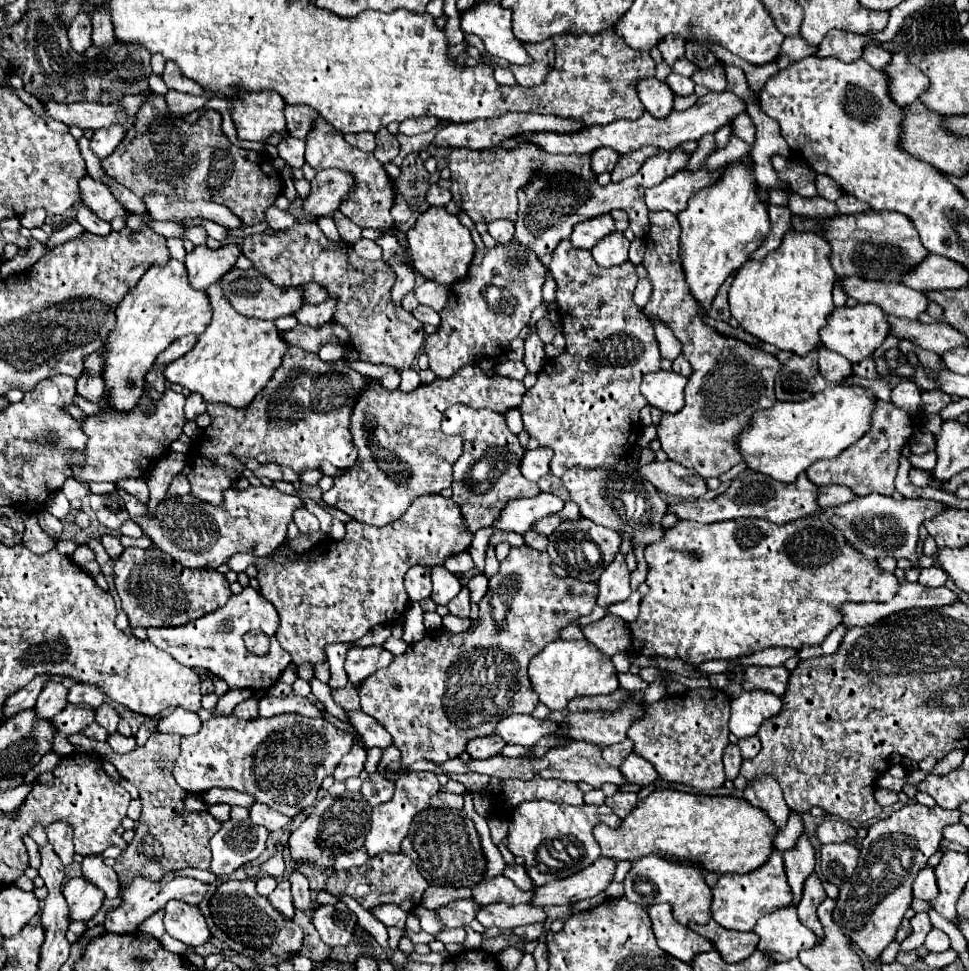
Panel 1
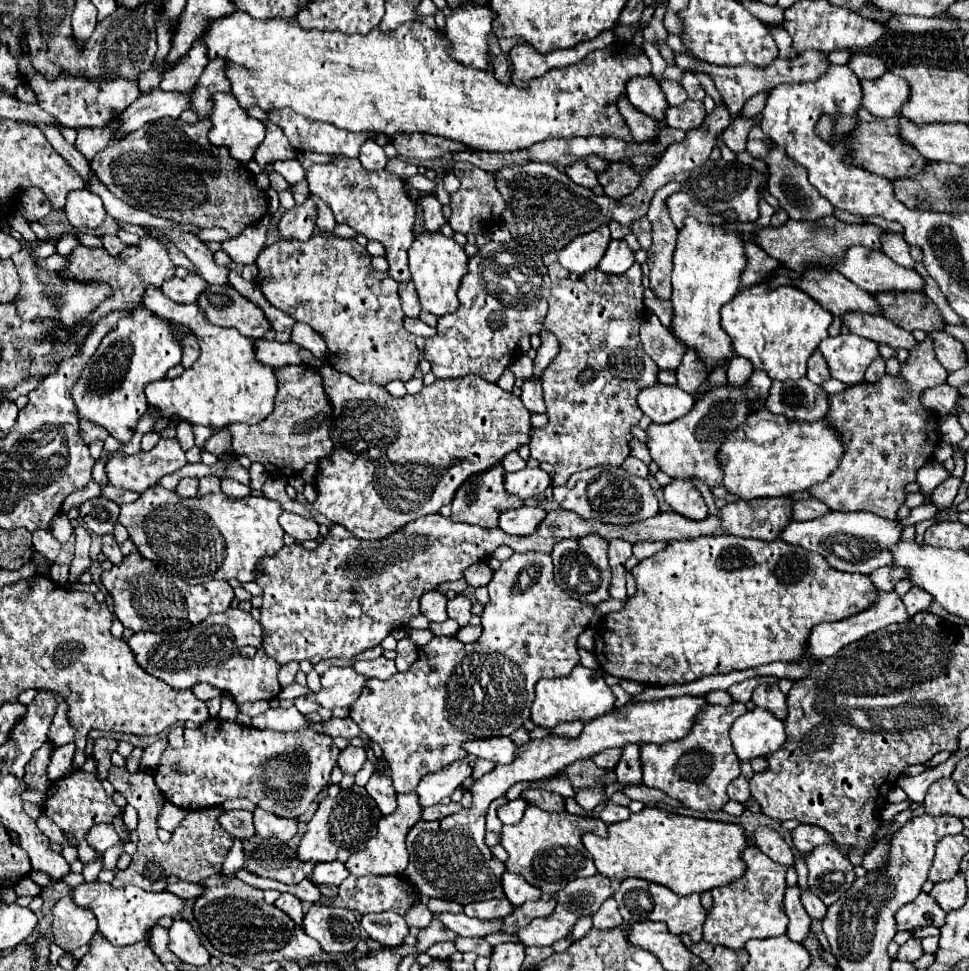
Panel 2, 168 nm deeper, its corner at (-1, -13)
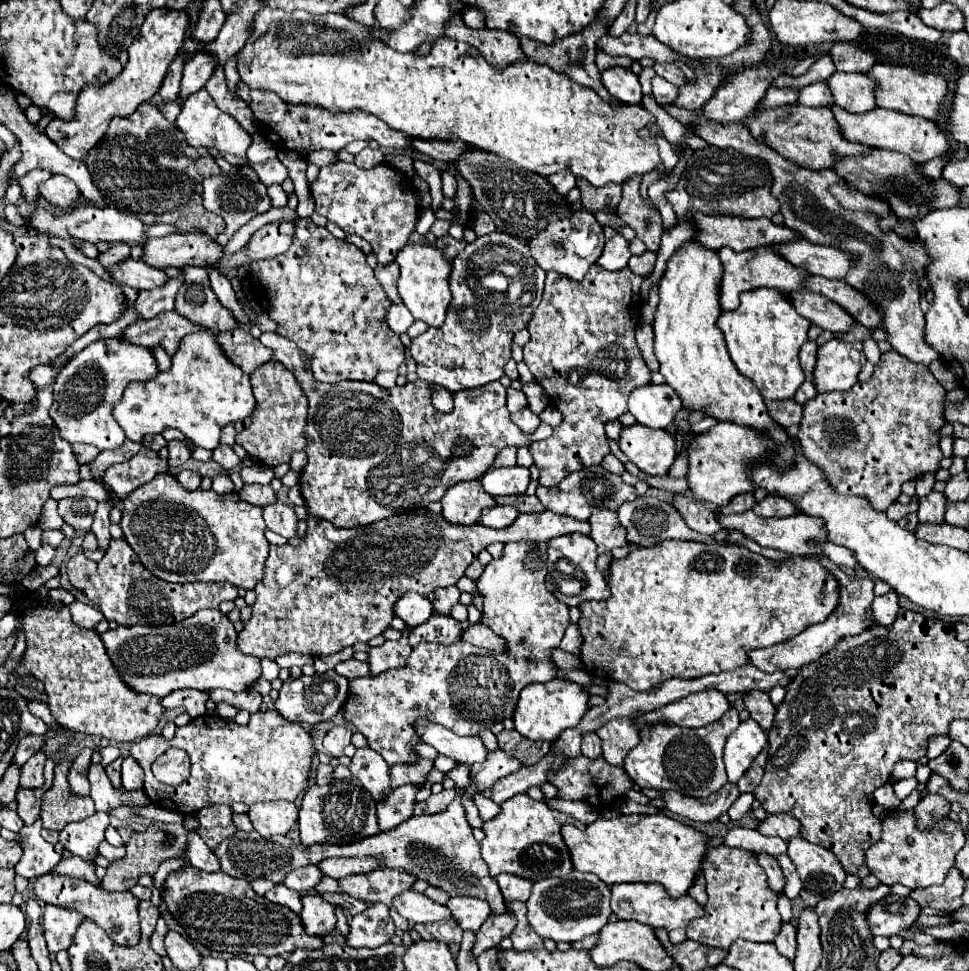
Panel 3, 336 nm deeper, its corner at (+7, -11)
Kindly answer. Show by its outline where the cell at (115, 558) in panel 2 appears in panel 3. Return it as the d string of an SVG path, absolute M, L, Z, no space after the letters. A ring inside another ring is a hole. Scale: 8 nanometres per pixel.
M99 502L99 508L93 516L93 530L95 530L95 536L97 536L99 546L103 550L107 550L109 540L111 540L111 536L109 536L109 524L111 524L109 522L109 512L111 512L111 508L113 508L111 502Z

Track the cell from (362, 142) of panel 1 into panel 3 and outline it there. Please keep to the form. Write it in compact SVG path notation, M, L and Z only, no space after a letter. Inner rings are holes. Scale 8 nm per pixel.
M365 148L361 150L357 156L355 156L355 164L359 168L373 168L373 166L379 166L385 162L385 154L381 150L371 150L371 148Z

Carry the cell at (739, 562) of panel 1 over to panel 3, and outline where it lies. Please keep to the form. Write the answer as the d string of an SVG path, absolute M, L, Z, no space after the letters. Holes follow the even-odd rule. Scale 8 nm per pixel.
M663 542L663 544L655 544L651 548L635 548L629 552L627 558L623 560L611 560L609 564L609 574L607 574L607 584L611 588L611 598L605 602L583 602L579 604L581 610L581 618L577 622L579 632L583 636L583 644L581 644L581 662L585 666L585 670L593 676L593 678L605 678L605 680L617 680L623 682L627 686L631 686L633 690L639 692L647 692L651 688L655 688L657 684L669 680L669 678L685 678L685 680L693 680L705 674L719 674L723 670L731 670L737 666L745 666L747 664L747 652L753 648L765 648L771 644L779 644L783 640L791 640L791 636L797 636L799 632L803 632L803 628L823 622L837 606L839 602L839 584L837 580L821 568L821 564L817 564L815 560L807 560L807 558L799 558L795 556L793 560L787 562L773 562L761 554L755 554L743 546L709 546L709 544L695 544L695 542Z

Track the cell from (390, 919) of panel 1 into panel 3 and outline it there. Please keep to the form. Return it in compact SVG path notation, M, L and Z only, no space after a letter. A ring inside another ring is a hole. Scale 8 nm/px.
M373 904L365 912L353 916L345 942L353 948L375 948L387 944L395 934L395 924L385 904Z

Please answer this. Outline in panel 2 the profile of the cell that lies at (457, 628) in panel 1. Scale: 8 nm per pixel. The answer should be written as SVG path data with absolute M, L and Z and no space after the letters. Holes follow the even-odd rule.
M465 626L459 628L459 632L455 634L459 642L475 642L479 636L481 636L481 626Z

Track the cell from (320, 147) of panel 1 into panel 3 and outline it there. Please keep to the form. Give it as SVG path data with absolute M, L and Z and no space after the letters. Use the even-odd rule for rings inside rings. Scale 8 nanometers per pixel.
M335 162L321 168L319 178L311 186L315 212L335 222L345 234L359 234L365 238L379 258L379 264L391 264L397 252L407 244L419 214L417 190L411 178L397 172L389 164L379 164L371 170L357 168L355 164Z

